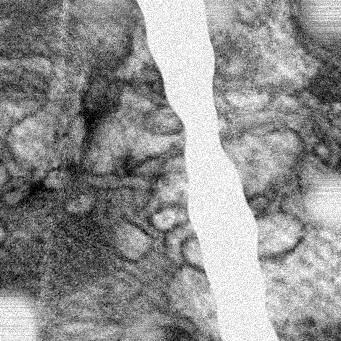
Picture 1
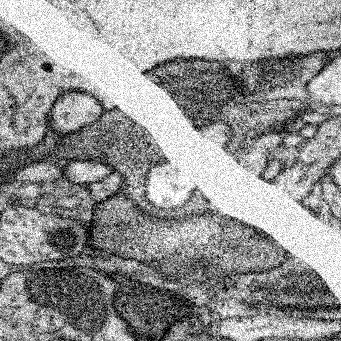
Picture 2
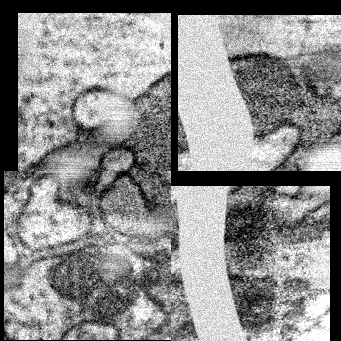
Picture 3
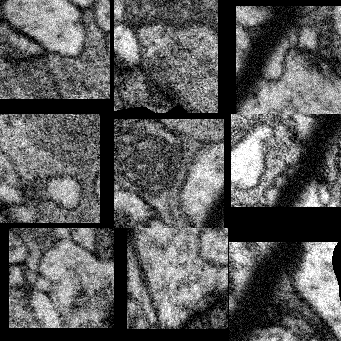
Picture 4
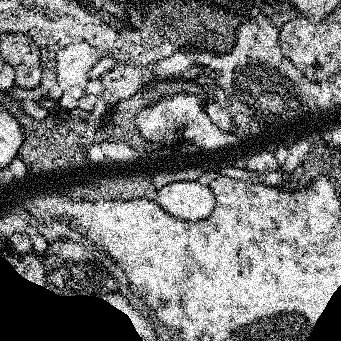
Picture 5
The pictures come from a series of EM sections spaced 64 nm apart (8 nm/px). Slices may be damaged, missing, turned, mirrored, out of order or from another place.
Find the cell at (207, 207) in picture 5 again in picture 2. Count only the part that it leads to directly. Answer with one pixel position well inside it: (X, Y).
(72, 110)

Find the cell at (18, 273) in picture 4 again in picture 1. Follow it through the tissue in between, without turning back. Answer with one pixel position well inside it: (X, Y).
(14, 198)

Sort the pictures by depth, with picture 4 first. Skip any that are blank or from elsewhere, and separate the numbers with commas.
4, 1, 5, 3, 2

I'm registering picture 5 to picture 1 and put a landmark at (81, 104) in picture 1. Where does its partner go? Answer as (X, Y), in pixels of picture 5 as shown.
(152, 64)

